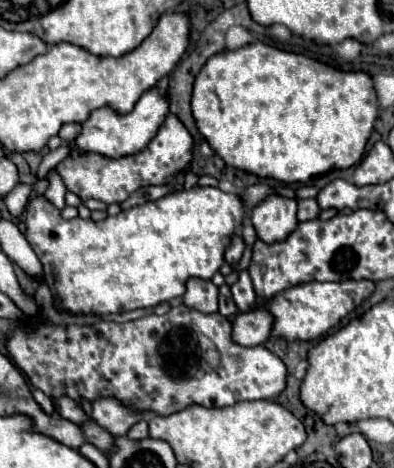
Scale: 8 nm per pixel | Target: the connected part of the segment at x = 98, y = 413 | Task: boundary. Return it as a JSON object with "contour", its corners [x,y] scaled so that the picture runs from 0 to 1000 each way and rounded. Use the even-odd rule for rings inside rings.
{"contour":[[[246,853],[236,861],[236,900],[246,900],[266,921],[287,934],[317,929],[338,904],[348,904],[363,887],[338,887],[322,870],[307,870],[297,853]]]}

